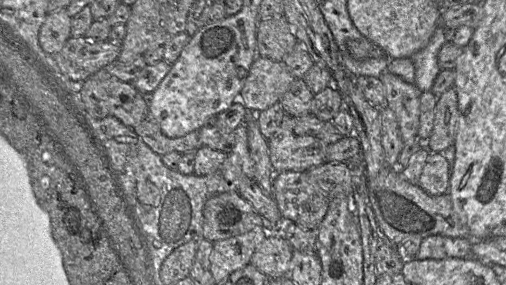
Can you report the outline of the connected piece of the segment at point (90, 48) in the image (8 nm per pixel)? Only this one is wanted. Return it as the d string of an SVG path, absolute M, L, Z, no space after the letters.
M84 36L70 37L60 52L50 54L61 72L72 81L85 81L108 64L117 60L121 44L92 42Z

